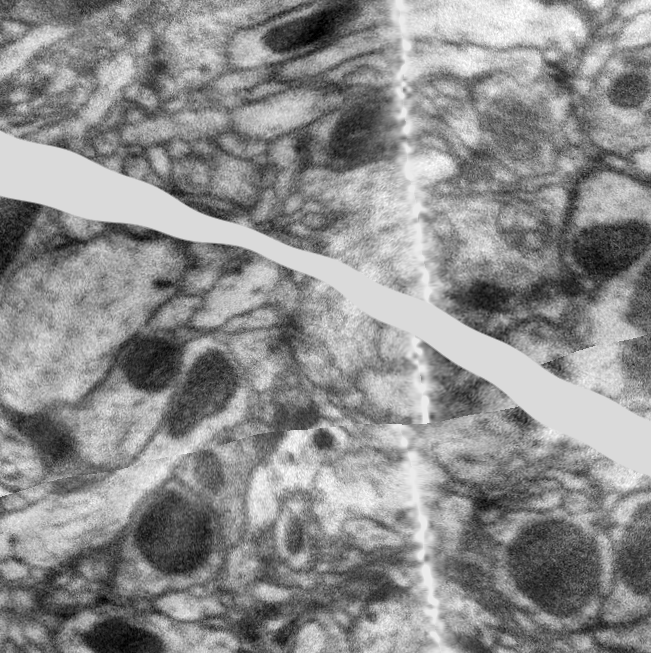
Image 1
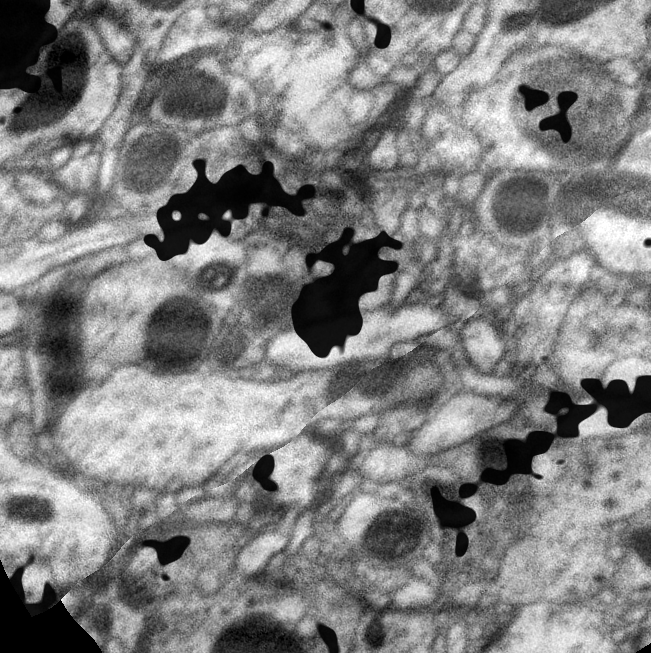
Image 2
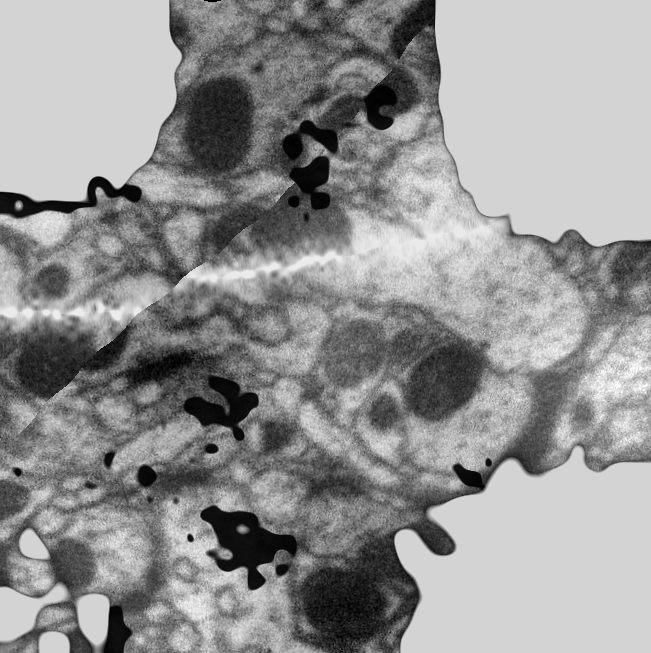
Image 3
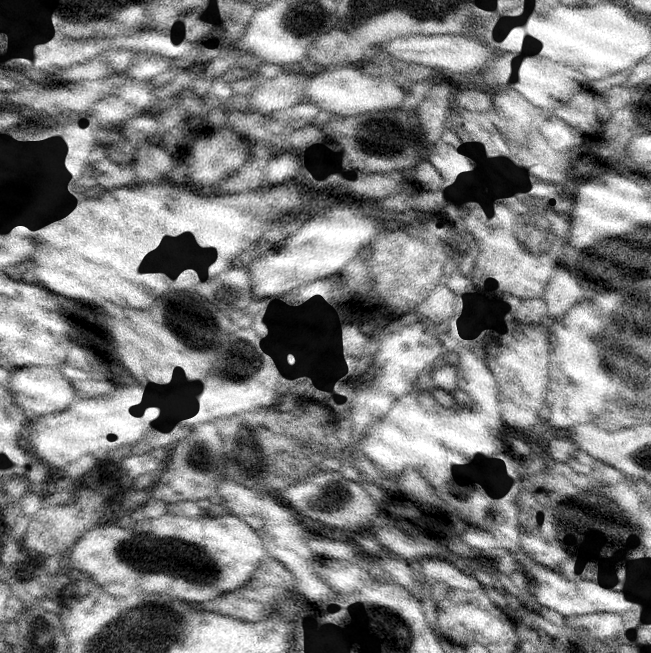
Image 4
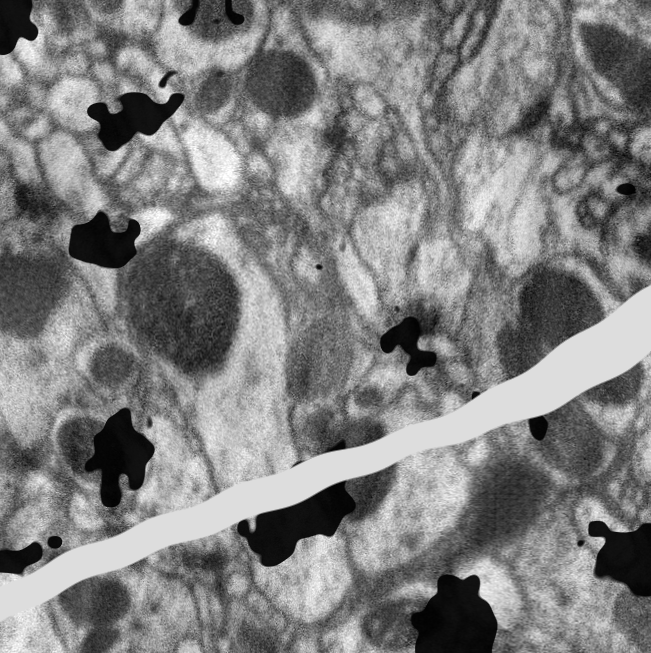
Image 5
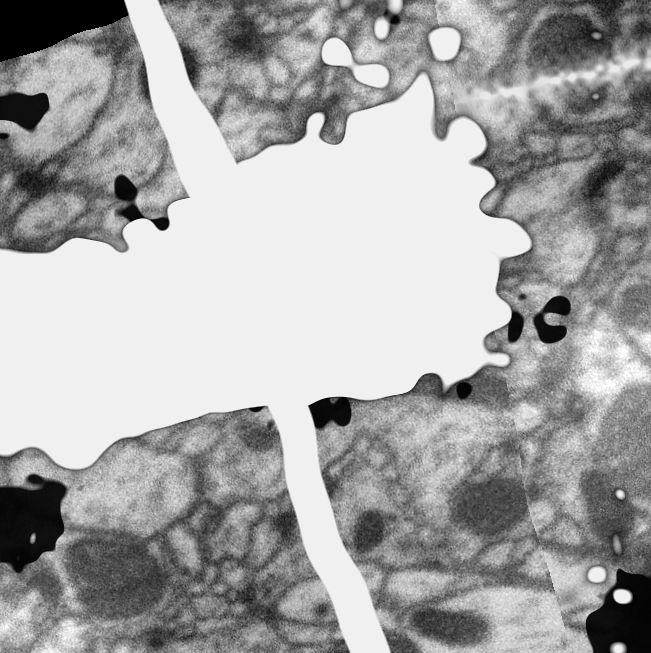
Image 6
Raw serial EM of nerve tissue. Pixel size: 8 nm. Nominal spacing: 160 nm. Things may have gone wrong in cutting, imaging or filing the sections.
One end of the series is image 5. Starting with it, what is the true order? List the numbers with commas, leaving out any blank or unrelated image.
5, 3, 2, 4, 1, 6

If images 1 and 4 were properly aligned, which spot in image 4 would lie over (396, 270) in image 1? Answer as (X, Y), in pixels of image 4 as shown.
(429, 277)

